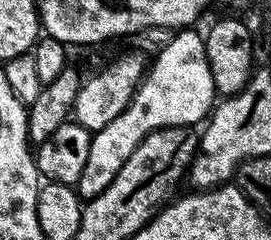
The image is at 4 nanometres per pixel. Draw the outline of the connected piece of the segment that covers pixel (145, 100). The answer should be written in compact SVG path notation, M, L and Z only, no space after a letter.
M181 30L170 35L173 37L162 46L161 53L154 60L152 57L141 85L123 114L119 114L115 122L107 122L103 130L92 133L87 166L83 166L83 174L79 174L75 185L78 196L88 198L107 190L115 174L119 174L119 166L131 158L131 150L135 150L135 146L139 146L139 142L143 142L155 129L197 126L210 115L215 104L213 96L218 95L218 90L207 62L205 37L200 31L193 31L197 30Z

